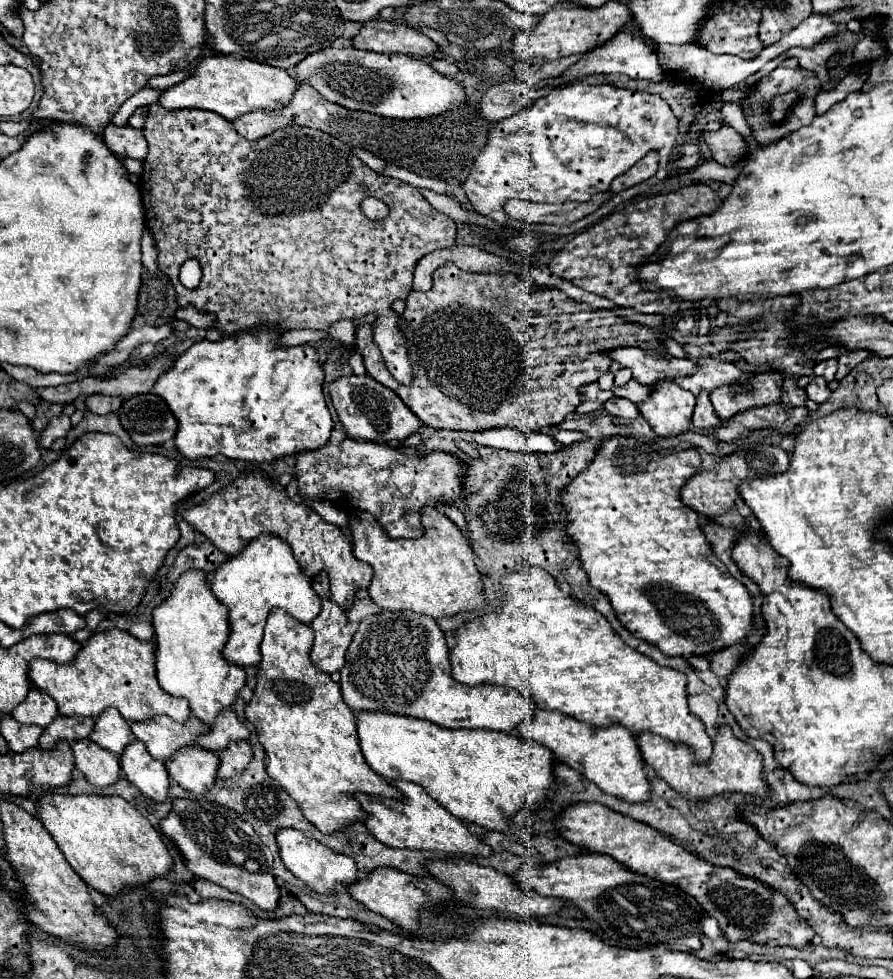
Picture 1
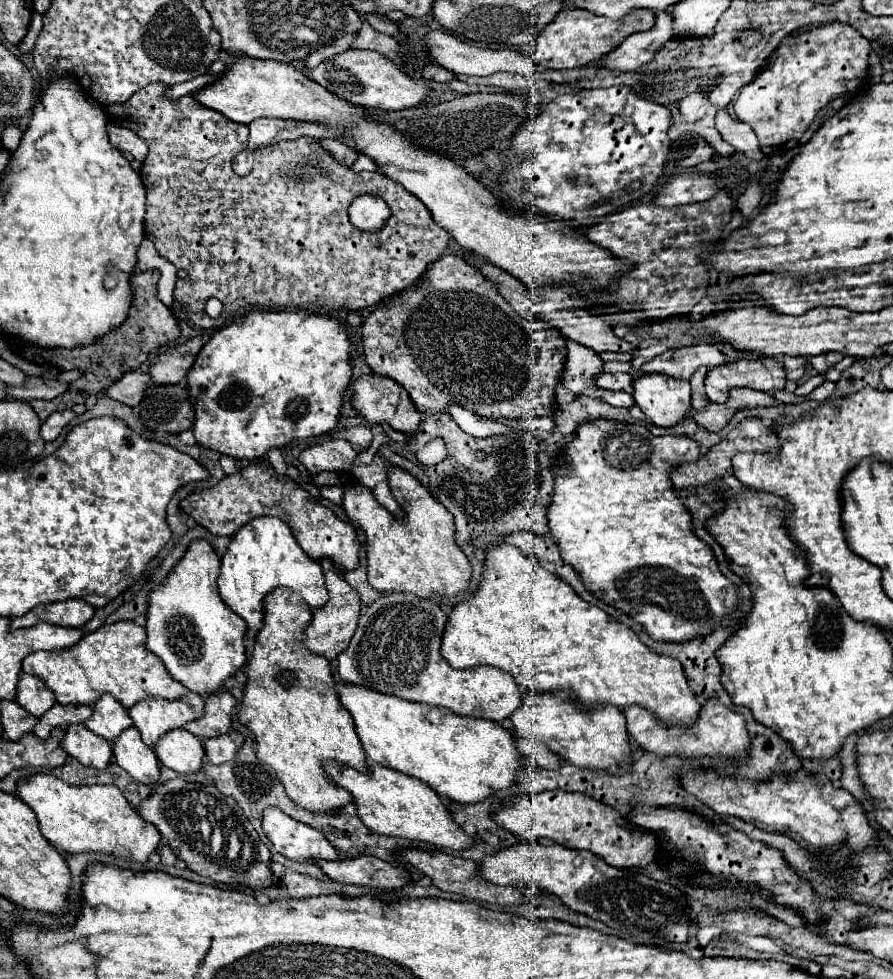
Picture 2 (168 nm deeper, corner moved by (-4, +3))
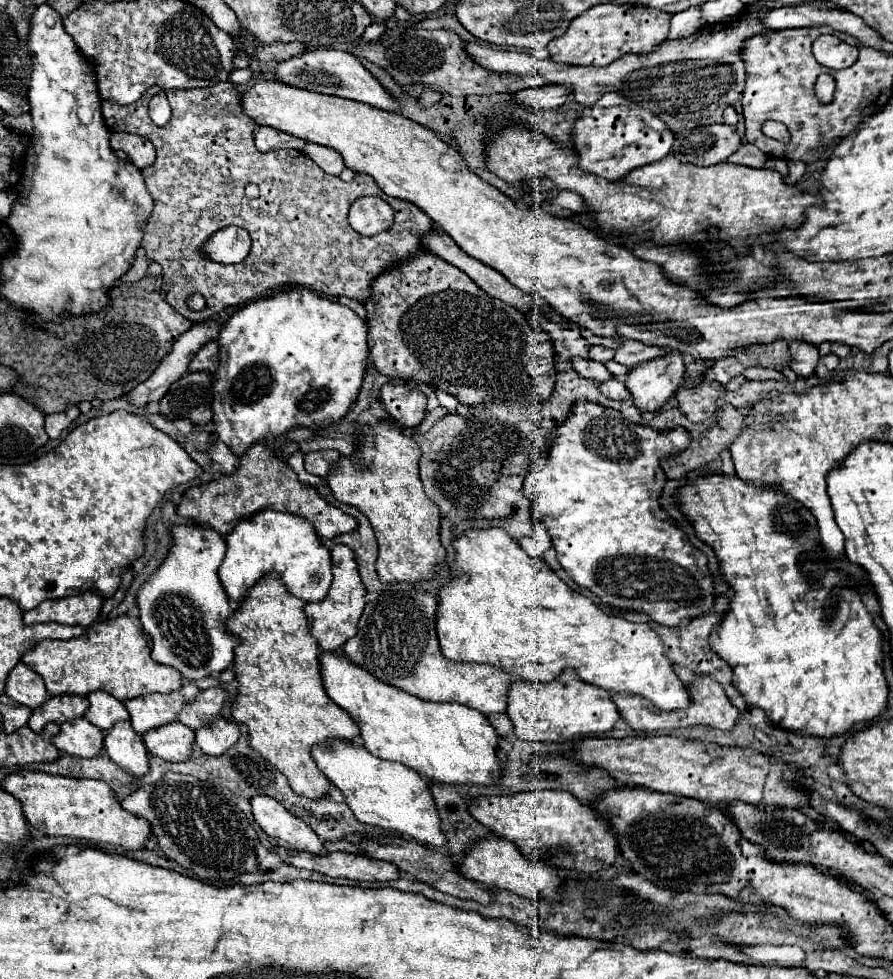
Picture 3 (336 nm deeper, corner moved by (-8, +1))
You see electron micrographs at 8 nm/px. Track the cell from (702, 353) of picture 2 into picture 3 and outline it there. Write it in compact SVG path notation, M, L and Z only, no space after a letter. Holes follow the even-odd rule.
M623 339L623 345L619 349L615 349L615 361L627 367L635 367L637 363L649 361L649 359L657 359L659 355L665 355L667 349L661 347L647 347L639 341L629 341Z

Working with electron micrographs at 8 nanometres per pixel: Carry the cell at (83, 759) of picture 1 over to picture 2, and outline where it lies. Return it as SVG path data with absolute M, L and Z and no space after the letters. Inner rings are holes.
M71 725L65 731L63 749L75 757L79 763L103 771L111 763L111 743L95 733L91 733L85 725Z

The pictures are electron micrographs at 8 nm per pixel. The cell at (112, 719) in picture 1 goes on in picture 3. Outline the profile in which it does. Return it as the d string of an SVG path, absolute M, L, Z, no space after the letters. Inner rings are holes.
M93 691L89 697L89 709L85 711L85 717L95 725L99 727L101 731L107 731L113 727L113 723L117 721L125 721L129 719L129 713L125 709L125 705L115 699L113 695L109 693L103 693L103 691Z

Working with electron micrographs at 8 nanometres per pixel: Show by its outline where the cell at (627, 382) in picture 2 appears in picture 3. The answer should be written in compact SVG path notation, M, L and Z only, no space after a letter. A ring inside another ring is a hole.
M571 359L571 365L573 365L573 369L575 369L579 375L583 375L585 379L593 379L593 381L597 381L597 383L603 383L603 381L607 381L607 379L613 377L613 375L605 369L605 365L599 363L599 361L591 361L591 359Z

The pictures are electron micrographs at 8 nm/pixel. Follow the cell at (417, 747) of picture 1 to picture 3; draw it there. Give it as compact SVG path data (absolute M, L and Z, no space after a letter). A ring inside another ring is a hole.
M321 651L319 665L327 695L359 725L363 747L371 755L399 761L423 773L429 781L475 785L493 785L499 781L499 735L483 713L459 703L433 703L413 697L371 677L369 671L355 667L345 655Z

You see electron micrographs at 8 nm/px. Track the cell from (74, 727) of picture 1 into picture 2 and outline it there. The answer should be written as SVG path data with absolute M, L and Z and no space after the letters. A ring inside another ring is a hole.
M55 703L41 719L39 723L33 727L33 733L39 737L39 739L47 739L51 729L55 727L61 727L61 729L67 729L71 725L77 725L77 723L85 723L89 717L91 717L93 709L87 707L87 705L59 705Z

